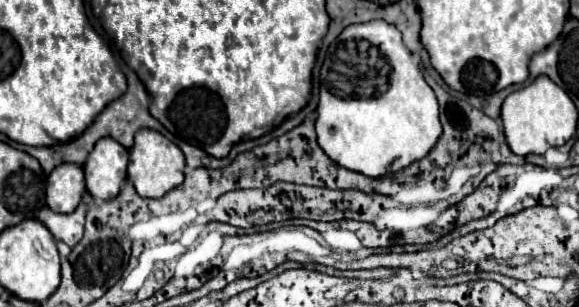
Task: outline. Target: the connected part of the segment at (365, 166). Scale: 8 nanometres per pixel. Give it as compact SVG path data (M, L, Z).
M372 20L352 24L330 44L326 60L320 70L320 102L316 118L316 134L320 148L342 168L362 172L370 178L380 178L398 172L416 160L428 156L442 134L438 118L438 100L428 86L412 54L402 42L400 30L388 22Z

